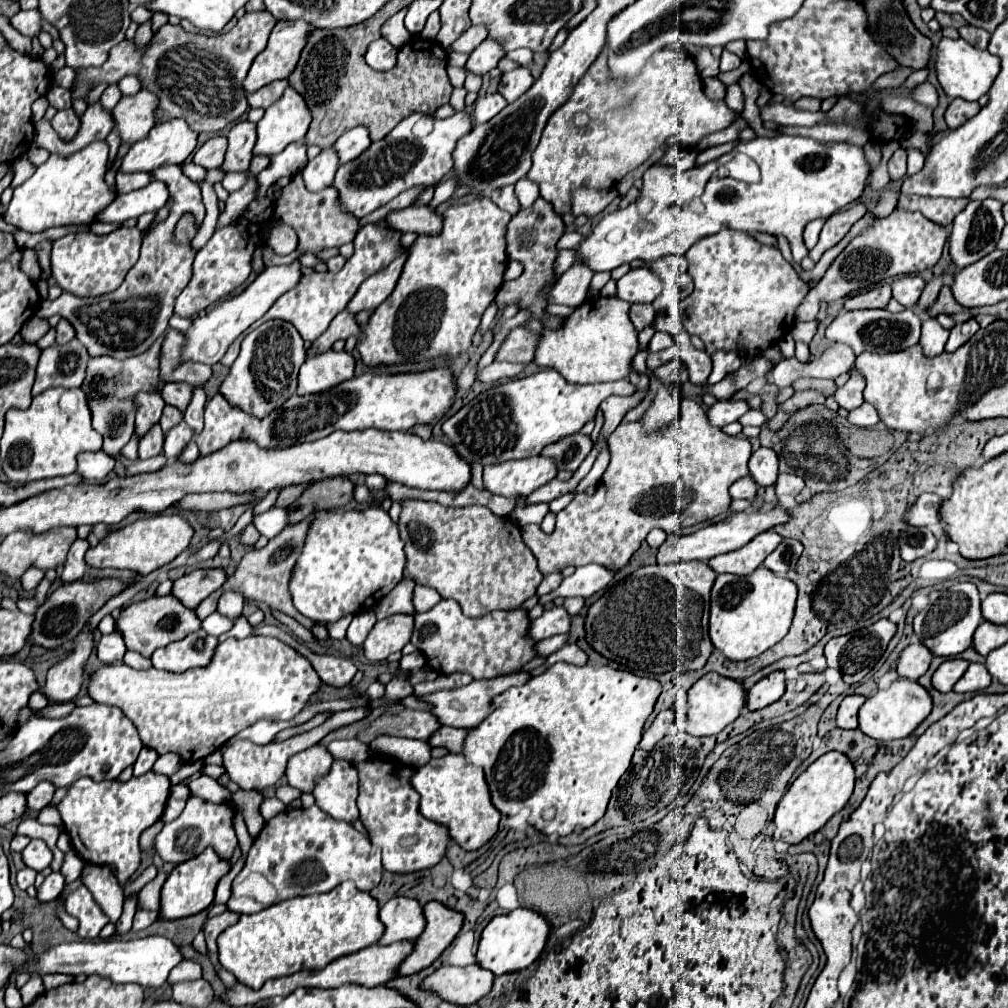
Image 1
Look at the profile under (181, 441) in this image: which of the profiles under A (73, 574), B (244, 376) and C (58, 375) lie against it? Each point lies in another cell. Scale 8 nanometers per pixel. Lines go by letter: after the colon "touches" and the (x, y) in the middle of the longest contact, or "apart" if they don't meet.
A: apart
B: apart
C: apart

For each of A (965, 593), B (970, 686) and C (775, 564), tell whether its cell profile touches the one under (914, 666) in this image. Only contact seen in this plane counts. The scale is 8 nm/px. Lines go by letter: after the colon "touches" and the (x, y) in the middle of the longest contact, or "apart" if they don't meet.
A: touches (925, 646)
B: apart
C: apart

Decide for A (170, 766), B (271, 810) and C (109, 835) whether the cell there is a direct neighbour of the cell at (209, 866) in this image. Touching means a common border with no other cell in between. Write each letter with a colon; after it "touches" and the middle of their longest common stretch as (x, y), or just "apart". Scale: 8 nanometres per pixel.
A: apart
B: apart
C: apart

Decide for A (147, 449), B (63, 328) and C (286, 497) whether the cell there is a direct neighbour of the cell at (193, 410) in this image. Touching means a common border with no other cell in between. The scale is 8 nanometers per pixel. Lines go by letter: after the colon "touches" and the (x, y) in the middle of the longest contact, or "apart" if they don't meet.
A: apart
B: apart
C: apart

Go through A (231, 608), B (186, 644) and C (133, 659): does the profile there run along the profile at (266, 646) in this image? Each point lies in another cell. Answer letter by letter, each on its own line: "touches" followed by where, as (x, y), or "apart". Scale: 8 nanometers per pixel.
A: apart
B: touches (188, 669)
C: touches (135, 668)

